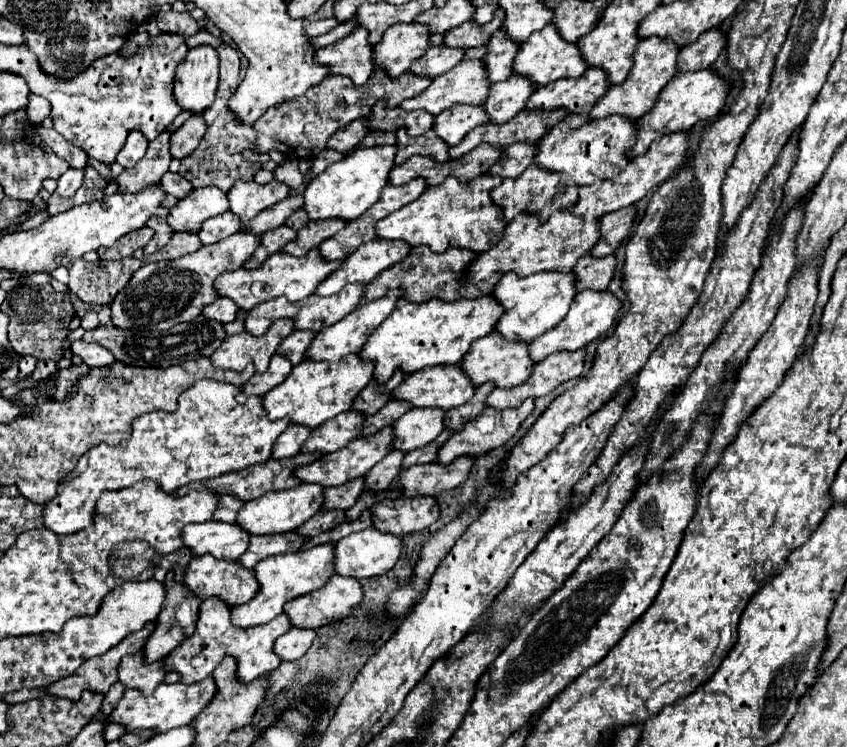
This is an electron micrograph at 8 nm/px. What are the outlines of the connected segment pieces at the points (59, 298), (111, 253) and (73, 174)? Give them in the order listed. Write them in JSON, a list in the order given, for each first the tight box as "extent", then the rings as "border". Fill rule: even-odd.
[{"extent":[1,282,75,360],"border":[[[19,282],[7,294],[5,302],[1,304],[1,312],[5,312],[11,318],[9,342],[19,356],[31,354],[39,360],[45,360],[45,358],[59,360],[63,356],[61,344],[63,344],[65,336],[69,334],[69,322],[75,316],[75,310],[73,310],[73,304],[71,304],[67,292],[65,294],[55,292],[51,284],[33,286],[27,282]]]},{"extent":[97,228,153,260],"border":[[[139,228],[137,232],[129,232],[125,236],[121,236],[121,240],[117,240],[117,244],[113,248],[97,250],[97,254],[101,260],[121,260],[121,258],[133,256],[133,252],[143,248],[151,238],[153,238],[151,228]]]},{"extent":[57,168,85,198],"border":[[[69,168],[59,180],[57,180],[57,192],[63,196],[63,198],[71,198],[83,184],[83,176],[85,176],[85,170],[77,170],[77,168]]]}]

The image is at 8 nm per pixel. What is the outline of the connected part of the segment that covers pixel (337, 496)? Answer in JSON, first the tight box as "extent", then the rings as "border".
{"extent":[323,478,365,510],"border":[[[357,478],[349,484],[343,484],[341,488],[325,488],[323,510],[349,510],[363,492],[363,484],[365,480]]]}

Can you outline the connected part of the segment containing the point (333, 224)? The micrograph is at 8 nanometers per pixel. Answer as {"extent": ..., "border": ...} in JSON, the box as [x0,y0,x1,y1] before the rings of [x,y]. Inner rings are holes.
{"extent":[283,220,347,256],"border":[[[319,220],[309,222],[303,230],[297,232],[295,240],[285,244],[283,252],[293,256],[305,256],[311,248],[317,248],[323,240],[335,236],[339,230],[343,230],[347,224],[343,220]]]}

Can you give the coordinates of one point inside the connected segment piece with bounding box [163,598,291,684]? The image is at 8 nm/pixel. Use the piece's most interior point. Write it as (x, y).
(215, 637)

